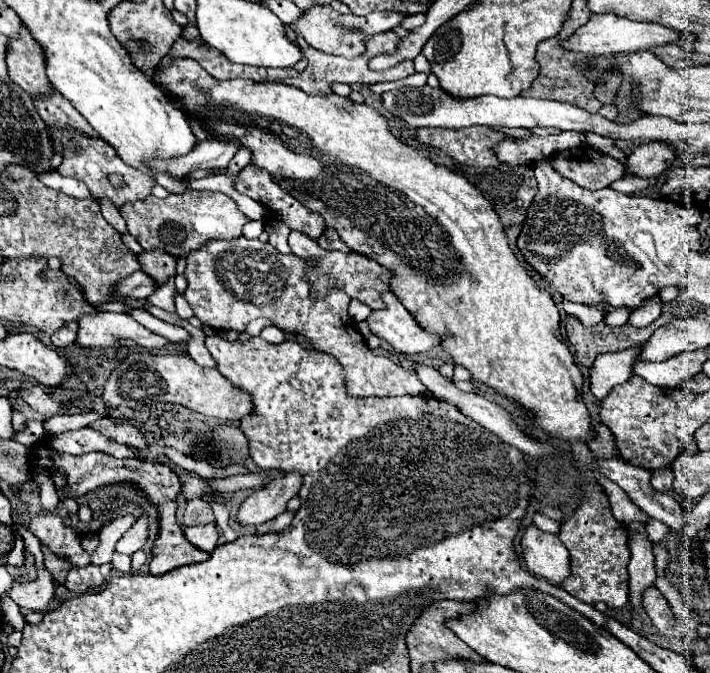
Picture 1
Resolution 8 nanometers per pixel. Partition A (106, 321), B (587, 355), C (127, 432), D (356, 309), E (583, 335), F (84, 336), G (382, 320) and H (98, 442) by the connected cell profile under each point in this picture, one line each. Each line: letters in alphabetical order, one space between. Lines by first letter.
A F
B E
C
D
G
H

